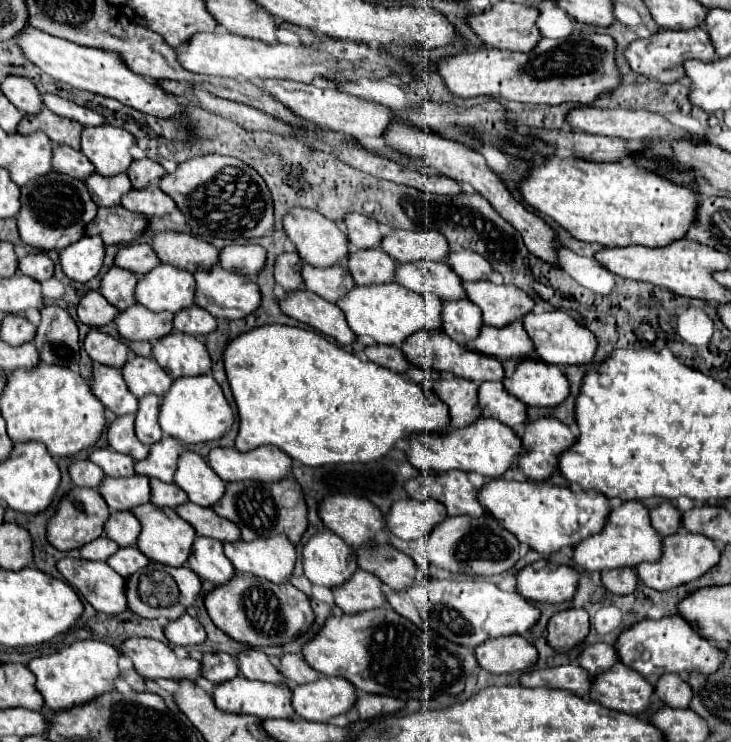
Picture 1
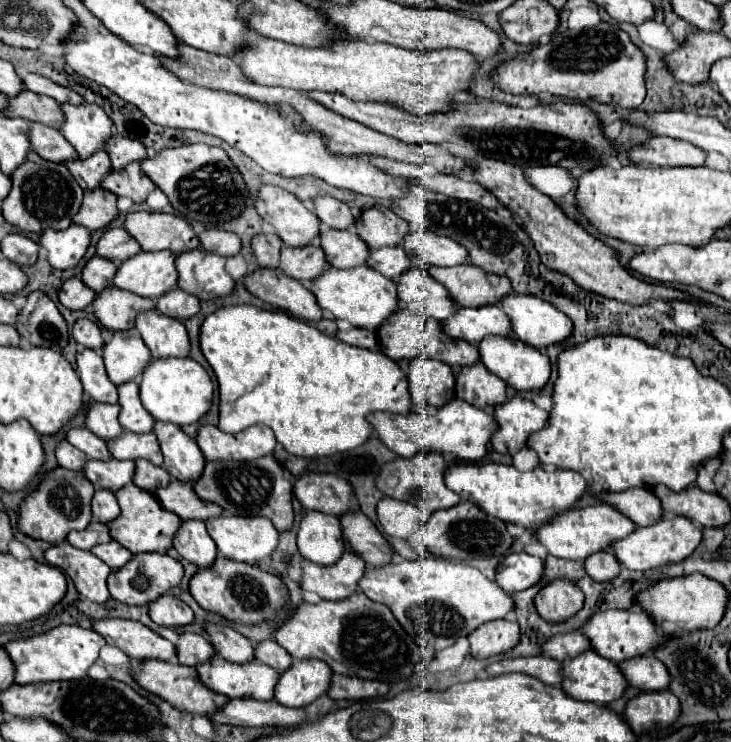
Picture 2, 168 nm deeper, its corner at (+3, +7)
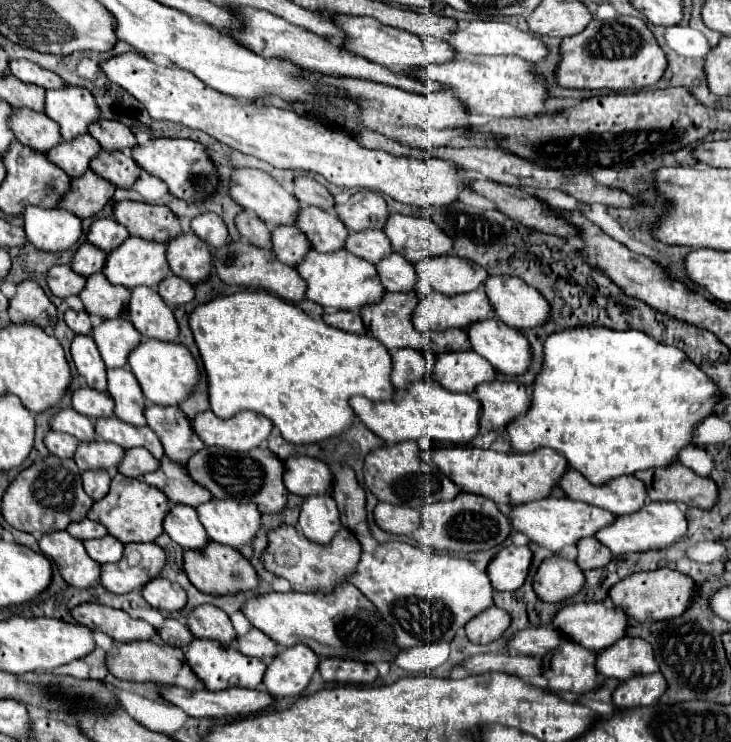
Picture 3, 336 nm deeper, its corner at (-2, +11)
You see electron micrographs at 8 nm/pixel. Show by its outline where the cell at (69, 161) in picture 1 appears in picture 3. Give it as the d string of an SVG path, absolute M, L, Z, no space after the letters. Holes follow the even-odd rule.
M28 108L16 110L16 114L10 120L10 128L16 134L18 142L42 154L46 154L50 148L62 142L60 126L56 126L56 122L50 120L46 114L40 114Z

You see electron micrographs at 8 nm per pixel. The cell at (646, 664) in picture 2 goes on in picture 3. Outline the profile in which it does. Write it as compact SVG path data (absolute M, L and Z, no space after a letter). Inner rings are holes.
M624 636L612 648L606 648L598 654L596 668L604 678L628 680L640 674L658 672L658 664L654 660L652 646L646 640Z

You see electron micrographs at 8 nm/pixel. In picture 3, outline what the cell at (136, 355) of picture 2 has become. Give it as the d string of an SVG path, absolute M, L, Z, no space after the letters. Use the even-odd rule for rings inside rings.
M124 314L116 320L104 320L100 326L92 330L92 338L100 350L100 356L108 368L124 368L128 366L128 356L136 344L140 344L142 336L132 328L130 320Z

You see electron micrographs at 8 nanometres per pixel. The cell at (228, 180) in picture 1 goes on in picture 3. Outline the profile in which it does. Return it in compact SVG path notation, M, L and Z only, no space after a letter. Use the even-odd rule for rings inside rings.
M156 138L144 146L136 146L132 150L134 160L152 176L158 176L170 188L170 194L186 200L188 204L206 202L216 194L216 186L220 184L220 176L216 174L216 164L210 158L204 144L196 140L180 140L180 138Z

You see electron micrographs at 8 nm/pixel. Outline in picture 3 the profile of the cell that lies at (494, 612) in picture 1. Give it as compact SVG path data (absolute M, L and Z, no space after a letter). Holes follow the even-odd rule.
M406 542L380 544L374 552L364 552L348 582L380 610L388 624L392 624L400 648L412 648L414 638L420 644L452 642L468 620L494 606L494 588L486 572L464 558L436 554Z

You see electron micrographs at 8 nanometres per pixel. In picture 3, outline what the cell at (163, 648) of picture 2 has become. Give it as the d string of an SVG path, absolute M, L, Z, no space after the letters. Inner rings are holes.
M96 602L80 604L72 610L72 616L78 624L88 626L90 630L104 632L116 642L134 642L134 640L156 640L158 630L138 618L132 618L126 612L116 608L108 608Z

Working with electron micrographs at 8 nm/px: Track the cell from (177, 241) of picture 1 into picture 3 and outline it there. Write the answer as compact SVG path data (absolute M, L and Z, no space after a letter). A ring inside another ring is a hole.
M122 200L114 206L114 220L128 228L130 236L168 244L172 238L184 234L178 218L168 206Z

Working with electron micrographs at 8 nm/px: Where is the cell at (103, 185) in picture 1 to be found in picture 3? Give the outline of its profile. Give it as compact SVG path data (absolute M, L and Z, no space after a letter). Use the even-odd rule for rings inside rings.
M84 134L72 142L60 142L58 148L52 148L46 156L70 178L78 178L90 168L92 158L96 158L100 150L100 144L92 136Z

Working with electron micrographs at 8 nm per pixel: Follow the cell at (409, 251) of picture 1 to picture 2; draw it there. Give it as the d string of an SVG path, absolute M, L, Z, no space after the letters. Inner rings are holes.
M377 204L361 212L355 220L355 230L369 248L381 248L401 244L403 236L409 232L409 224L389 208Z

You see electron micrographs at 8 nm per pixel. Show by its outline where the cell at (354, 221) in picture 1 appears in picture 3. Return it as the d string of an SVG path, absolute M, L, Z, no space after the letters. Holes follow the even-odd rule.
M306 176L294 180L294 196L302 204L316 206L320 210L334 210L334 206L336 206L334 196L322 184L318 184L314 178L306 178Z

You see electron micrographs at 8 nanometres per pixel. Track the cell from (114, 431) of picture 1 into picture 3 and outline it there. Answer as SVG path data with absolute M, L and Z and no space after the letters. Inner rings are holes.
M80 388L72 394L72 406L76 412L88 416L90 420L96 418L110 418L114 414L114 400L98 390Z

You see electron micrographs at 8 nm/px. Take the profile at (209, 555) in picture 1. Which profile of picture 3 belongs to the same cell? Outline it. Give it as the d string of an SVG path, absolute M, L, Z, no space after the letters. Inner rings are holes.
M174 504L164 520L164 532L180 544L184 550L204 550L208 546L208 534L192 506Z

